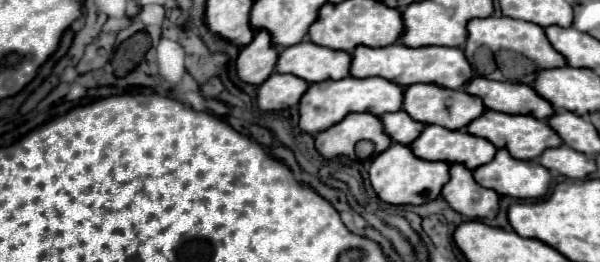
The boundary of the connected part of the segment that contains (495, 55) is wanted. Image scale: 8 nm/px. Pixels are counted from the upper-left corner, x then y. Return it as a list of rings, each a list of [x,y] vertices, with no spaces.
[[[509,16],[473,18],[469,22],[469,40],[465,44],[465,54],[469,62],[473,60],[471,64],[477,68],[479,74],[491,80],[501,80],[501,82],[531,84],[539,70],[561,68],[567,64],[563,54],[557,54],[557,50],[553,50],[541,26],[533,22],[525,22],[525,20],[515,20]]]

